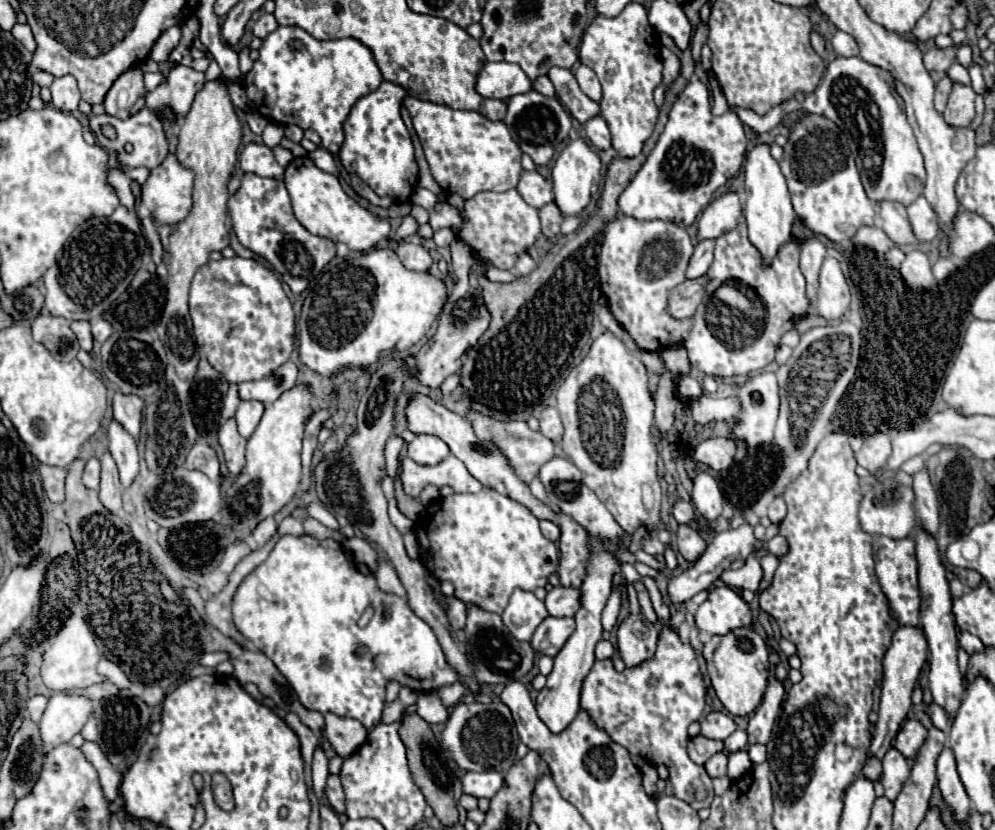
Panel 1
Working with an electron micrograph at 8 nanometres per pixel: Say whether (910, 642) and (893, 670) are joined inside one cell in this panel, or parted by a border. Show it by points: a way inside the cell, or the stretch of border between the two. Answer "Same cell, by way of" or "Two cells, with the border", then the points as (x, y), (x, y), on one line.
Same cell, by way of (897, 655)

